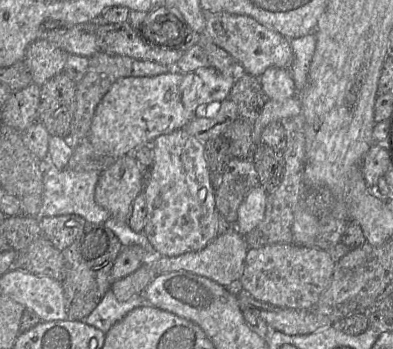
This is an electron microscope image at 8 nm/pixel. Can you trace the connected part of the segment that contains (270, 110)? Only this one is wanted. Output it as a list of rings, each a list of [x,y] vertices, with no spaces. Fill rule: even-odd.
[[[298,96],[283,100],[267,100],[260,116],[252,125],[252,139],[256,146],[261,143],[261,134],[270,123],[302,114],[302,106]]]

